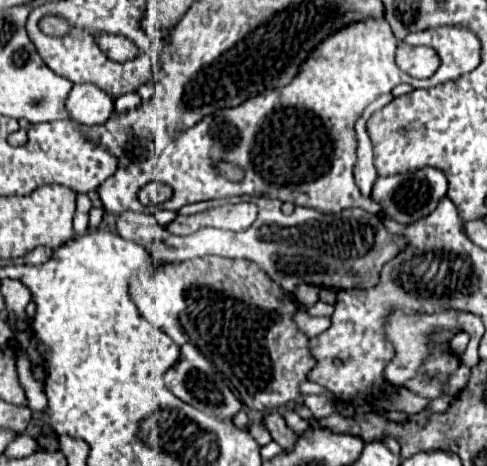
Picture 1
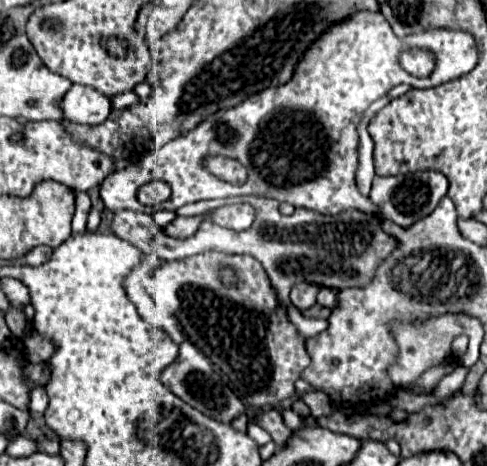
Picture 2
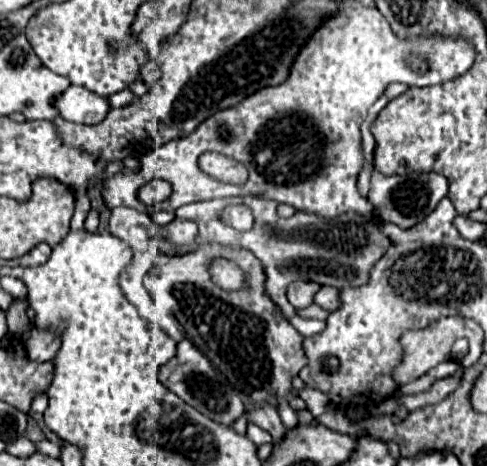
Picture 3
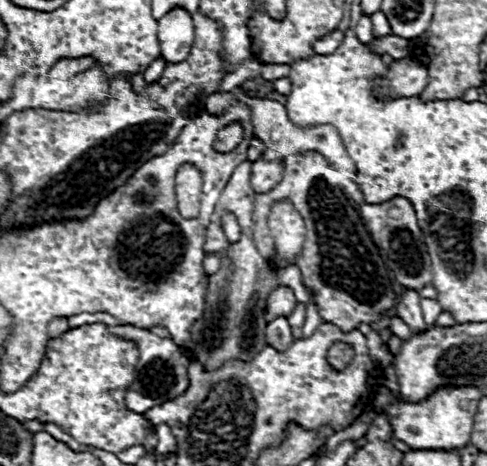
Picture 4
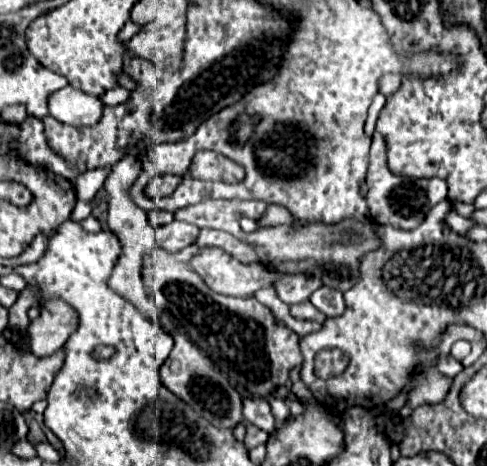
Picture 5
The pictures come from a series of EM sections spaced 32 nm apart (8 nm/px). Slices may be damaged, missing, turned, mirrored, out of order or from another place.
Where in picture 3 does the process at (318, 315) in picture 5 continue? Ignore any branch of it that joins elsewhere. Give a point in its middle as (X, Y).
(313, 312)

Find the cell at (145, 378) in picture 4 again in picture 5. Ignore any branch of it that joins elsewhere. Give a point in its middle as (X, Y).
(394, 201)

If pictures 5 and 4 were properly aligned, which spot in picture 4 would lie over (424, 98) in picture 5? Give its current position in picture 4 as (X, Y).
(57, 361)

